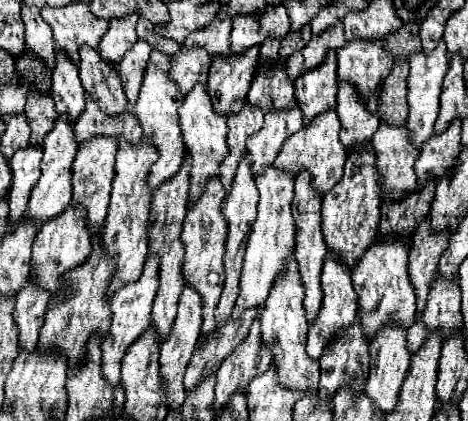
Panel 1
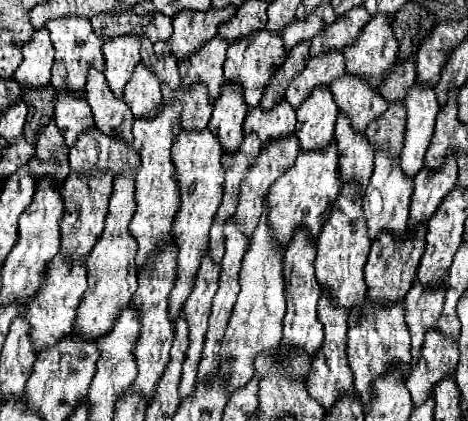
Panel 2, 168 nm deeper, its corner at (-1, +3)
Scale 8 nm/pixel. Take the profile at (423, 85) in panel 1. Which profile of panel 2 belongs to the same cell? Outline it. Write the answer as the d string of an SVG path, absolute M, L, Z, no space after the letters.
M413 85L405 99L407 125L405 125L405 145L401 151L401 169L411 179L423 169L425 151L431 143L435 117L439 113L439 103L435 91L429 85Z

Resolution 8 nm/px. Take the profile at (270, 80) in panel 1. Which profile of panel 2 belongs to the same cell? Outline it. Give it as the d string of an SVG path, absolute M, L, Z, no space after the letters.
M279 101L271 111L263 111L261 107L251 109L245 117L243 133L257 133L265 145L277 137L295 133L295 123L295 109L287 101Z

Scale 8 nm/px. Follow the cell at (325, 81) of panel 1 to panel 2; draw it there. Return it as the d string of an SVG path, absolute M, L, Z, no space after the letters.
M327 87L313 89L311 95L297 109L297 129L295 129L295 133L297 133L301 149L321 149L321 145L329 145L329 141L333 139L337 115L339 115L339 111L337 111L337 105L331 97L331 91Z

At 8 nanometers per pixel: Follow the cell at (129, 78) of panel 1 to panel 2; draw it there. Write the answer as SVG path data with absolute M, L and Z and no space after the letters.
M139 63L125 85L125 103L135 117L153 117L161 107L161 85L149 67Z

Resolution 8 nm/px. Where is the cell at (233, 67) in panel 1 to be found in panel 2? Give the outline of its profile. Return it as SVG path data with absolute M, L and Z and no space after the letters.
M233 83L221 87L221 95L213 103L213 115L207 129L219 139L223 153L233 153L241 145L243 137L243 119L247 115L241 89Z

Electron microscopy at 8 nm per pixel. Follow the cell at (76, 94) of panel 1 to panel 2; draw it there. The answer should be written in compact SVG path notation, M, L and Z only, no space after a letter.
M59 93L55 103L55 123L65 137L65 145L73 147L77 137L93 127L91 107L73 93Z

